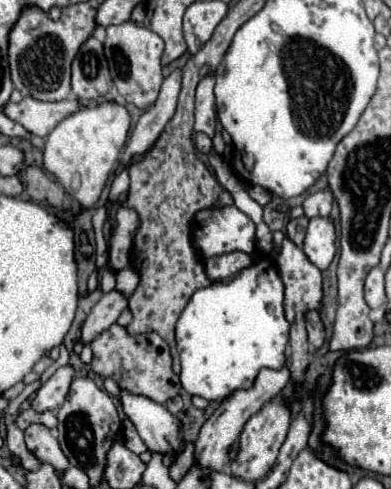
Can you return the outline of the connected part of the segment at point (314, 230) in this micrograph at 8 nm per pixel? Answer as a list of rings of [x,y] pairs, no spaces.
[[[315,217],[309,221],[303,241],[303,253],[317,269],[325,271],[329,267],[335,257],[335,227],[331,219]]]

